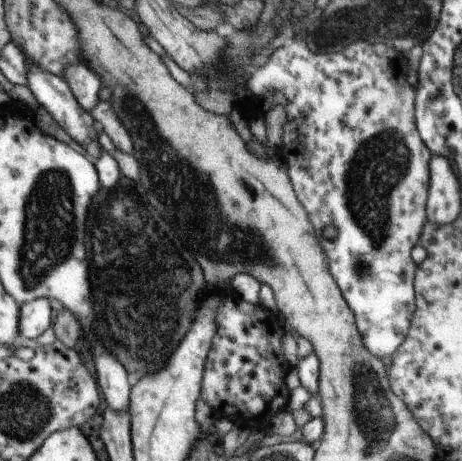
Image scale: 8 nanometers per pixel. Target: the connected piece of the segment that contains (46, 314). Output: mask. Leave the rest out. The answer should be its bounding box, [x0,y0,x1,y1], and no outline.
[21,297,53,340]

